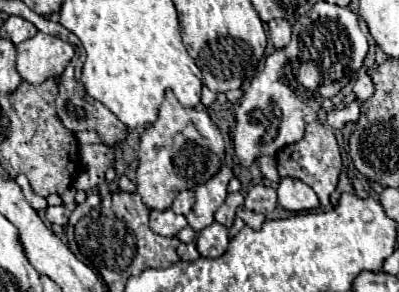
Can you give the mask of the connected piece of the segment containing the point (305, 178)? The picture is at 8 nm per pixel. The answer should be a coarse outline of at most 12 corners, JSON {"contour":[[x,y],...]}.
{"contour":[[328,124],[278,154],[280,178],[308,184],[328,210],[342,158]]}

